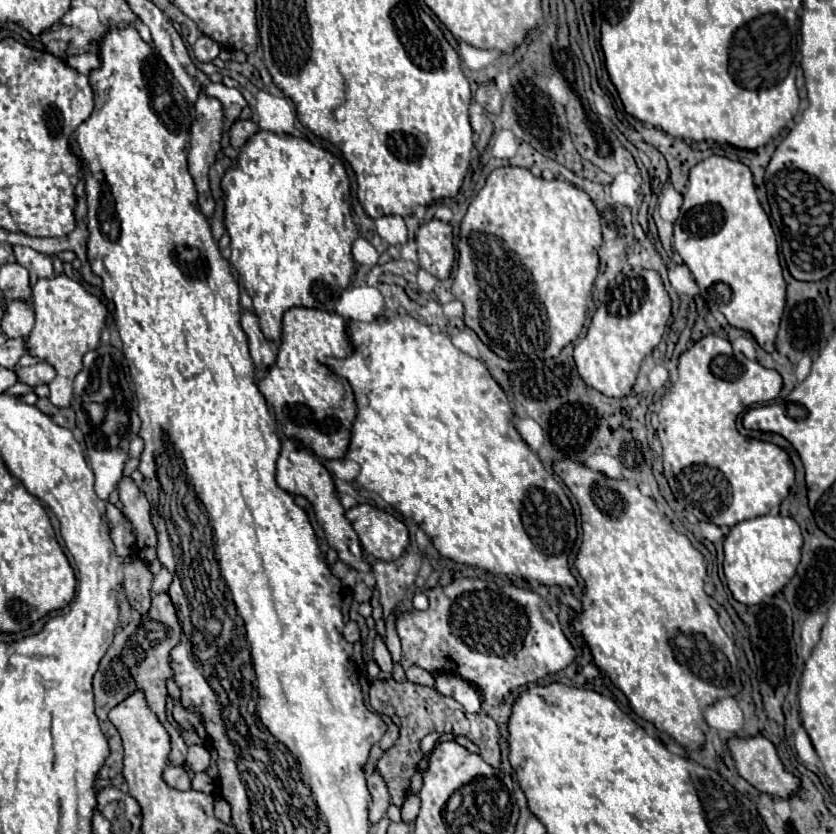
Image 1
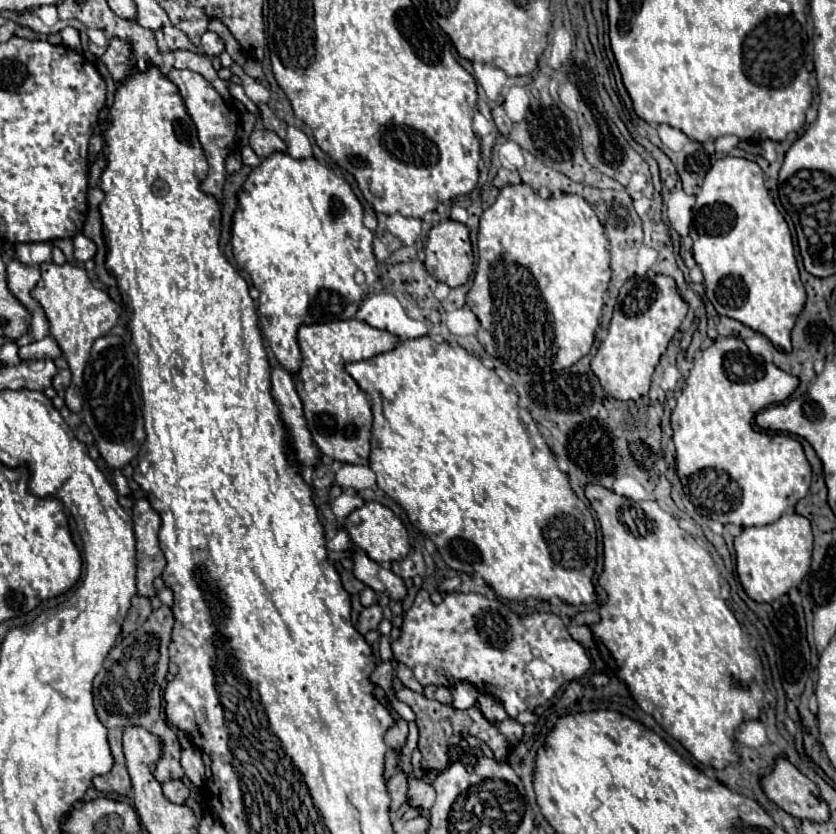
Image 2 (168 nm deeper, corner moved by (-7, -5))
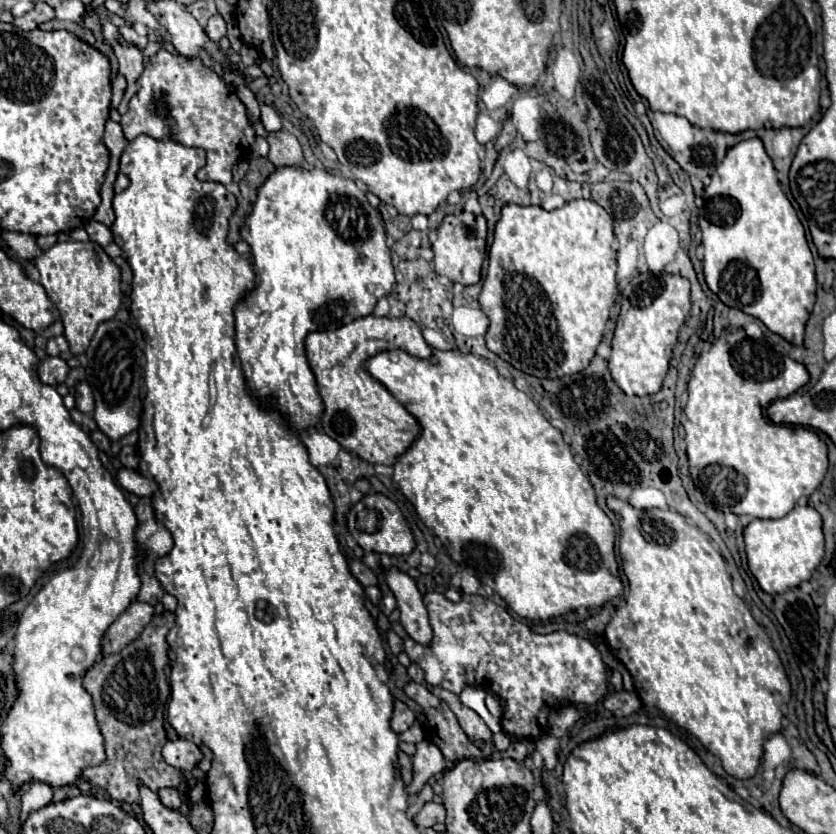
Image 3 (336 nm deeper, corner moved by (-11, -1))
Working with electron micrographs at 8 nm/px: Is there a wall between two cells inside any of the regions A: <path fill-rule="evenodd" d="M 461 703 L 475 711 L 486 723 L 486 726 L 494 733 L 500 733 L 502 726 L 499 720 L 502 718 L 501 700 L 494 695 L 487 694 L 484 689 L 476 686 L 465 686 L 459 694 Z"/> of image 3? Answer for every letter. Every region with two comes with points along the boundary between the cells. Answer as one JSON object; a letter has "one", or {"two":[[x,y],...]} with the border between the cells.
{"A":{"two":[[487,694],[484,697],[485,706],[494,717],[499,719]]}}

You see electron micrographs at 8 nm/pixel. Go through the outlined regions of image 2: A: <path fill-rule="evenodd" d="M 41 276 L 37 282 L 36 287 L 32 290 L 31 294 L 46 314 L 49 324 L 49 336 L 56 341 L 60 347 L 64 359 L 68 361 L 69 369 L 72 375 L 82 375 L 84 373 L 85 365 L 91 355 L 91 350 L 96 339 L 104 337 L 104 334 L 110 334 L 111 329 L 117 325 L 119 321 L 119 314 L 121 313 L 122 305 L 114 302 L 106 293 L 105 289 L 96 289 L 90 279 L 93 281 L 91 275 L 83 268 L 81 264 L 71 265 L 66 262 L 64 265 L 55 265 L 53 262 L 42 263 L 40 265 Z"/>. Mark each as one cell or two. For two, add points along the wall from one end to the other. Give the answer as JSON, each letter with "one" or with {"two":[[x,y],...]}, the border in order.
{"A":"one"}

